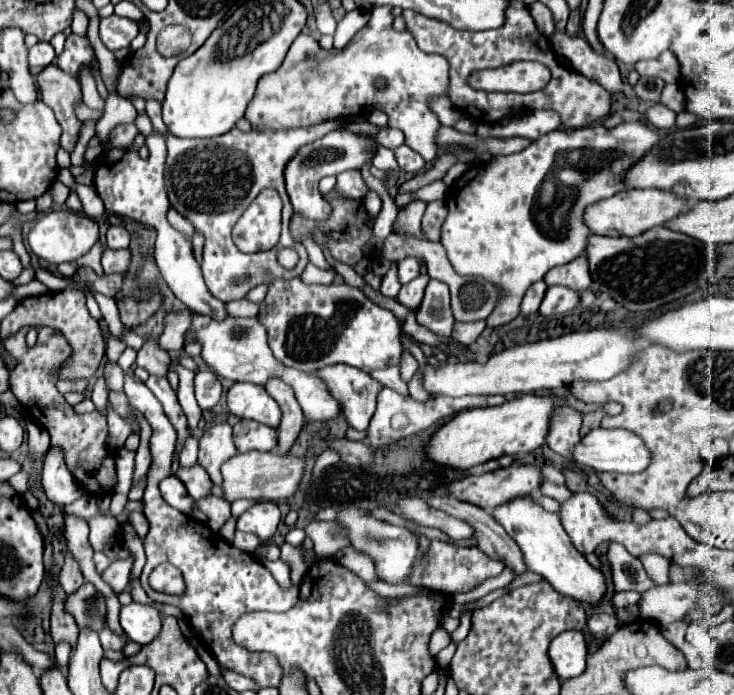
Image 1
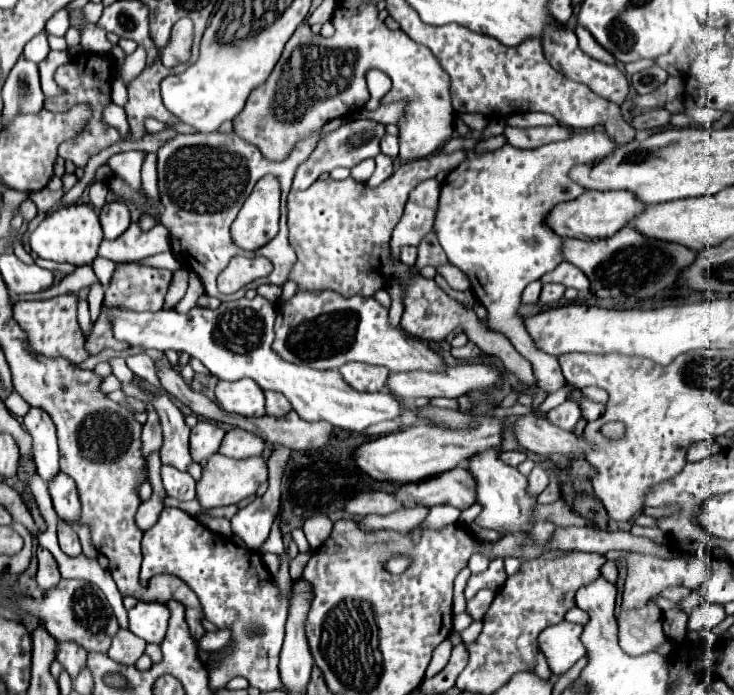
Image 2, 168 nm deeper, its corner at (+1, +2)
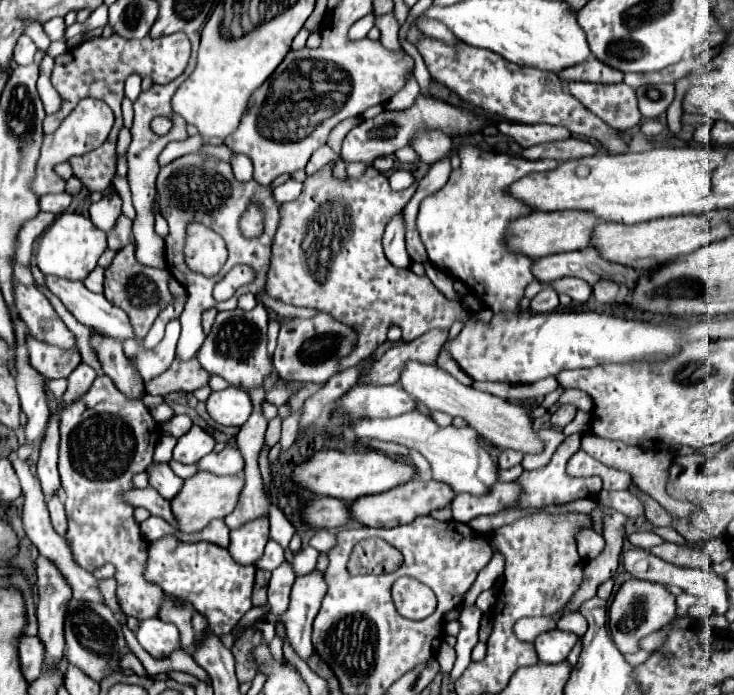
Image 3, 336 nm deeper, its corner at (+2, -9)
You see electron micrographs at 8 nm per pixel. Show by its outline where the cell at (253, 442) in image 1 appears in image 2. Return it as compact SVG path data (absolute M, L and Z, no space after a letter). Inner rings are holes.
M235 428L225 434L219 452L229 458L249 458L249 456L261 456L263 450L265 450L265 442L259 436Z

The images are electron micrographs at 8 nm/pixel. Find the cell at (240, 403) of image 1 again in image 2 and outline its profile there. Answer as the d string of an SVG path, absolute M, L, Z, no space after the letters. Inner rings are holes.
M253 380L219 382L215 388L217 402L221 408L243 416L265 416L265 396L263 390Z

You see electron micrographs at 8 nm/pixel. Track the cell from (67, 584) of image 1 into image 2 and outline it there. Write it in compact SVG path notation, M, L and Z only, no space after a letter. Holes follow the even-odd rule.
M59 522L57 534L59 534L59 546L67 556L81 554L81 544L79 544L79 536L77 536L75 528L71 528L67 522Z

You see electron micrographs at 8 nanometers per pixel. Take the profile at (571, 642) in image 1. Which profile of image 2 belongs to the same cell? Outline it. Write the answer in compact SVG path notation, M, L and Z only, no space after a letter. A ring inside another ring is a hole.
M563 620L561 624L549 626L539 634L539 648L555 676L565 674L579 658L587 654L585 646L581 644L581 632L581 624Z

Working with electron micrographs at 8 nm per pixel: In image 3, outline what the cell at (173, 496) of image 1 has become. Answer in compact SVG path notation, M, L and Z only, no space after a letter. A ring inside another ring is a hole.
M152 463L148 469L148 483L164 499L172 499L182 489L182 479L168 467L168 463Z

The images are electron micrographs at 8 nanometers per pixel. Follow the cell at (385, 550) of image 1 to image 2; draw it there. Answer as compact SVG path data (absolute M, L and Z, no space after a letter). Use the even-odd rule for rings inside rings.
M443 504L443 506L433 506L433 508L429 510L427 518L409 532L411 542L417 544L417 540L421 538L421 532L423 532L423 530L443 530L443 528L447 528L449 524L457 524L457 522L459 522L459 514L461 514L461 512L459 512L457 508L447 506L447 504Z

